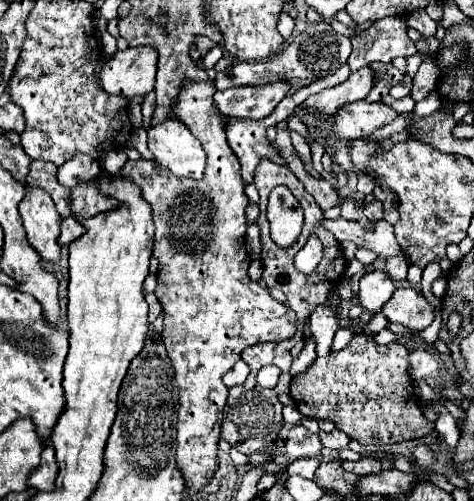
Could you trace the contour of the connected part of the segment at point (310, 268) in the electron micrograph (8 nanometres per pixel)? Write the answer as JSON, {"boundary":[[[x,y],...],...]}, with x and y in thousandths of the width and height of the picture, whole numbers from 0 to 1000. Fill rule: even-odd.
{"boundary":[[[660,465],[643,491],[622,509],[620,527],[637,545],[654,547],[667,537],[677,517],[679,499],[667,495],[667,469]]]}

